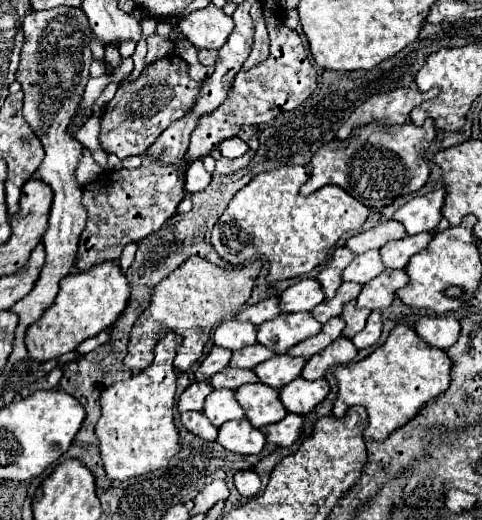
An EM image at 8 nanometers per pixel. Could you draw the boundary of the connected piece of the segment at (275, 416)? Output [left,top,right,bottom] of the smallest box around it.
[236,384,288,428]

